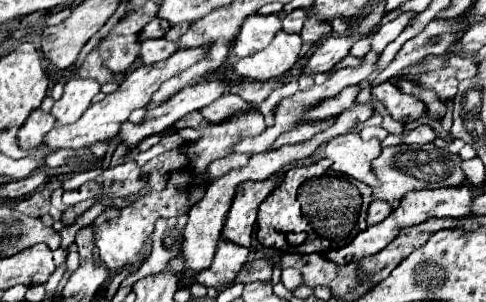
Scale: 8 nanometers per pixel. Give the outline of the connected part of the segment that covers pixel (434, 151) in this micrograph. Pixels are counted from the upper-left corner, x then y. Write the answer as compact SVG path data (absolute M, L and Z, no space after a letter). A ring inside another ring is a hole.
M432 142L430 144L398 144L382 148L382 154L374 160L374 176L378 178L380 186L372 188L372 198L388 202L392 208L410 192L410 190L424 190L424 188L442 188L442 186L458 186L464 182L464 172L460 168L460 156L448 154L438 150Z

